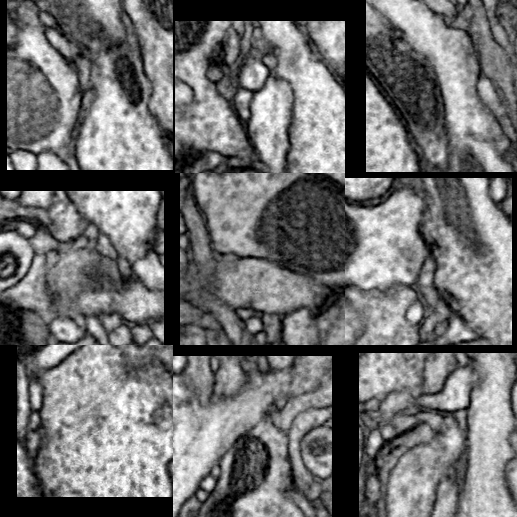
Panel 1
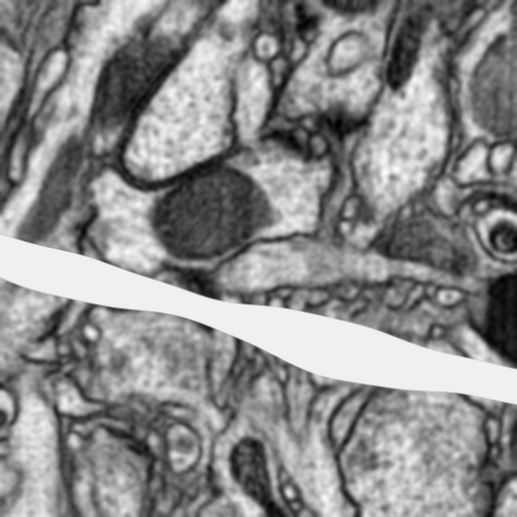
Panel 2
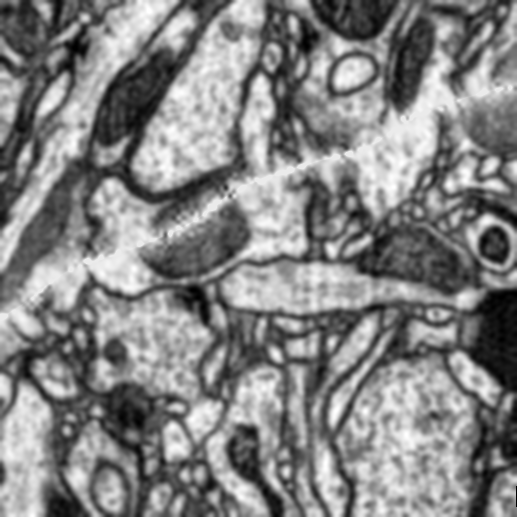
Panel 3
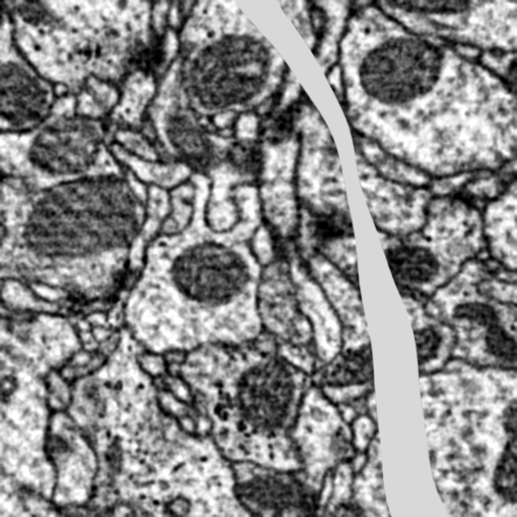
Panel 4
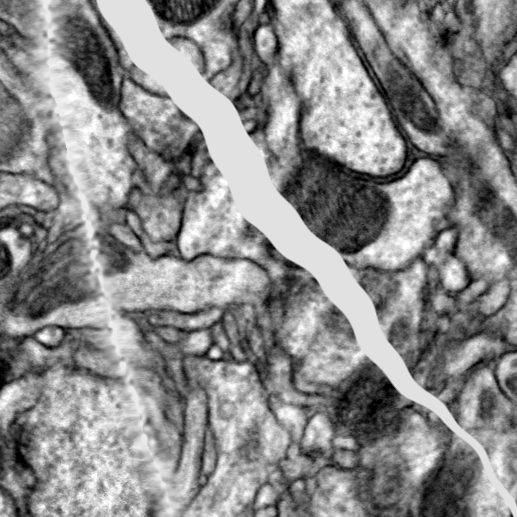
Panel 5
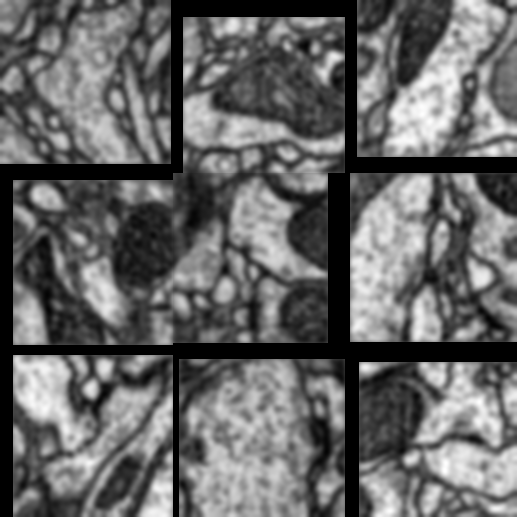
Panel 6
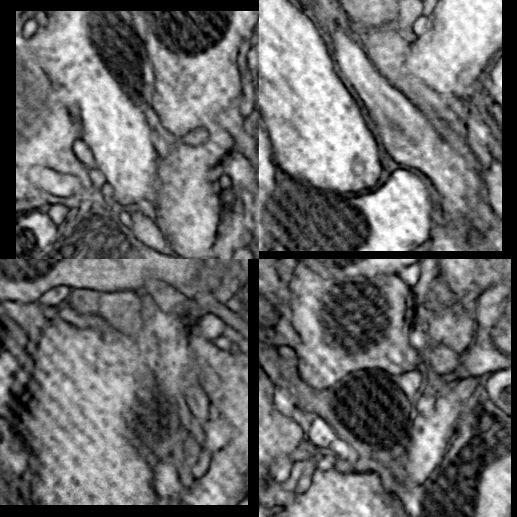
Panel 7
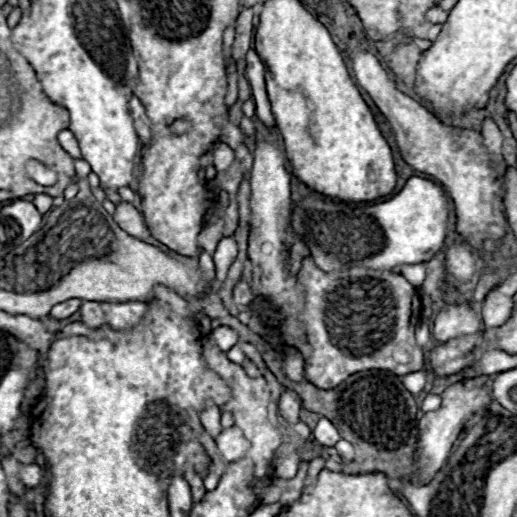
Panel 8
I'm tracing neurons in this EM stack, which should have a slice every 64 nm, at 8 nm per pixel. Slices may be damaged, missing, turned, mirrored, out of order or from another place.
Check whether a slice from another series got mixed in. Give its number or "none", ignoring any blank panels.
4

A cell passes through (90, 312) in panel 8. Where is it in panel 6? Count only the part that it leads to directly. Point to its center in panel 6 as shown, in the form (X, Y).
(251, 157)

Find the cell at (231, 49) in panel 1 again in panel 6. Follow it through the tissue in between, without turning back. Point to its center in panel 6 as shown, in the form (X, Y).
(481, 276)

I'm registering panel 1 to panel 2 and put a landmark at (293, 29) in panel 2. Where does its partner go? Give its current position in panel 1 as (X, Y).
(230, 66)

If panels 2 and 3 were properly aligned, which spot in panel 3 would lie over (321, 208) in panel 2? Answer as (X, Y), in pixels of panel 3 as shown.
(308, 228)

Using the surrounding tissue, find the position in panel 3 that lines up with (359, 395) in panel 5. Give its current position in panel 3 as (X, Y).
(137, 403)

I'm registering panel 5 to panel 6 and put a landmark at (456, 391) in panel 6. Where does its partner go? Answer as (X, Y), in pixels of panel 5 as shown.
(226, 205)

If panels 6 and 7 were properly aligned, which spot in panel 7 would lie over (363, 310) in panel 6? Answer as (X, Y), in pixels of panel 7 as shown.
(316, 133)

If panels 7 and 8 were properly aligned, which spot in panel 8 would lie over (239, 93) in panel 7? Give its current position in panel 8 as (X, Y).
(224, 83)

